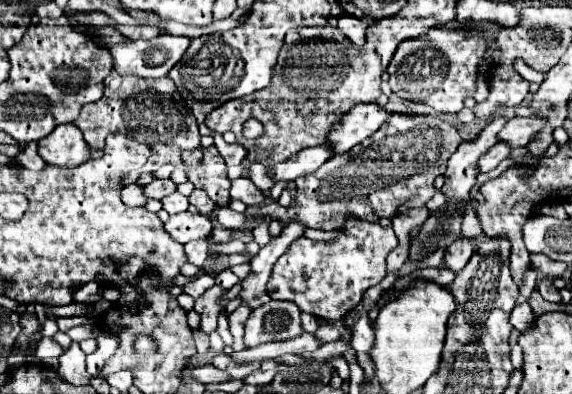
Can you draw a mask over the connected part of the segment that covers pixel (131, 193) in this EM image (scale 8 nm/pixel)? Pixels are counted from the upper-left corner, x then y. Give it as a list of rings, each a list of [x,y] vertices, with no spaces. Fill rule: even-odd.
[[[132,183],[132,185],[122,189],[122,201],[126,205],[144,205],[148,201],[148,197],[144,195],[144,187],[142,185]]]

